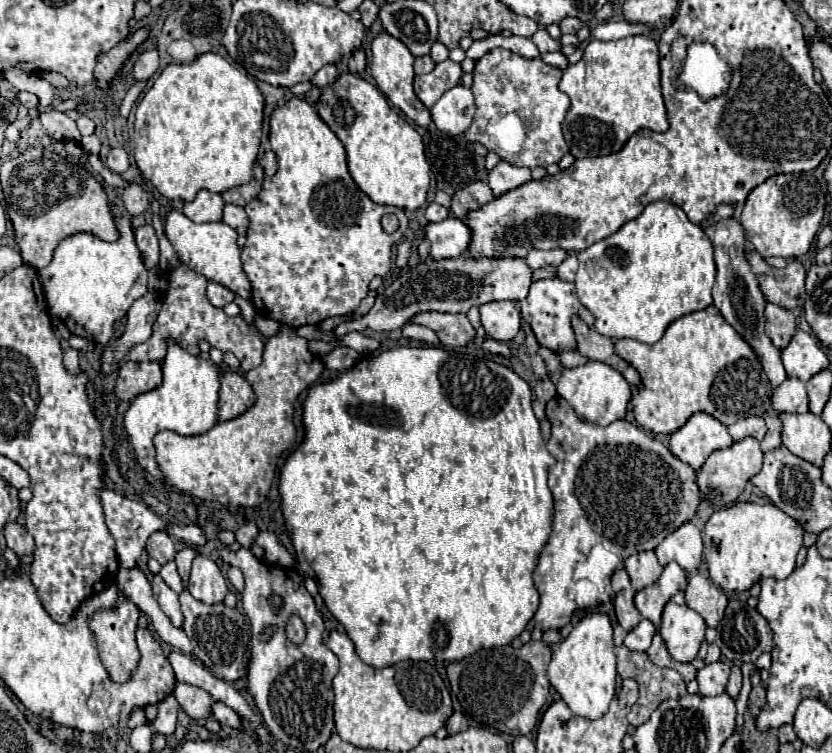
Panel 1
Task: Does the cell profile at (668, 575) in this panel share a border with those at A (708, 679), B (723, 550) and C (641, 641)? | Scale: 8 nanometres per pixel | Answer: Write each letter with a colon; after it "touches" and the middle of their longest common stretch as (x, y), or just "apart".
A: apart
B: apart
C: touches (650, 621)

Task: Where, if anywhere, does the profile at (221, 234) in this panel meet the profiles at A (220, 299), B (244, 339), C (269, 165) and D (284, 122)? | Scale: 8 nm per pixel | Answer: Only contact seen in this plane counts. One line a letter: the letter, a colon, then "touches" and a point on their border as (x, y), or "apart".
A: touches (224, 286)
B: touches (195, 271)
C: apart
D: touches (245, 273)

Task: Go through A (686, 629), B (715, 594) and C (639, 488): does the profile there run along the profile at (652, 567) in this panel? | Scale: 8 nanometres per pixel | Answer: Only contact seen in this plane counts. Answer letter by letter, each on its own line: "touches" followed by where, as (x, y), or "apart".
A: apart
B: apart
C: touches (638, 551)

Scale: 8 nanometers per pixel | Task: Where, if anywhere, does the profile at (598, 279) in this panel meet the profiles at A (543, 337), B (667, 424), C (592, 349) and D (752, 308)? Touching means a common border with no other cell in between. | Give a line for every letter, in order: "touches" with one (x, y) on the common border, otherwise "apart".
A: touches (577, 295)
B: touches (665, 329)
C: touches (601, 334)
D: touches (714, 262)

